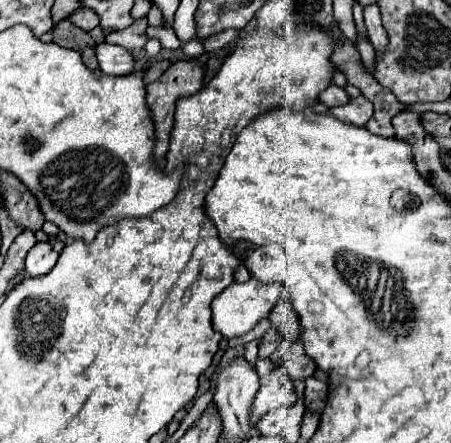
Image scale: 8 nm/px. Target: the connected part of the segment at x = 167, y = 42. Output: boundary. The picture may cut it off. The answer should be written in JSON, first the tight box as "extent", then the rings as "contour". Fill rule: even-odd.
{"extent":[147,26,181,50],"contour":[[[167,26],[167,28],[147,28],[147,36],[149,38],[159,38],[163,48],[175,50],[175,48],[181,46],[181,42],[179,42],[179,38],[177,38],[177,34],[173,32],[171,26]]]}

